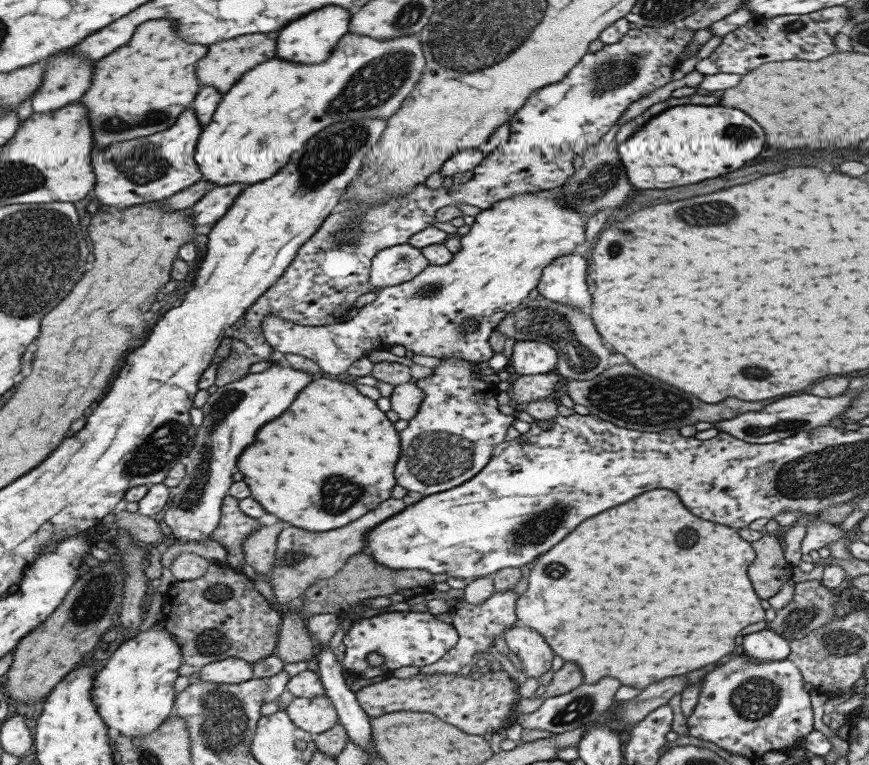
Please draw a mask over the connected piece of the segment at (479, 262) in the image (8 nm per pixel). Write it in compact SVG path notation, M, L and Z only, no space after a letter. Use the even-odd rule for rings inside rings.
M558 187L517 194L495 202L487 210L481 209L474 216L469 231L460 237L459 251L452 254L447 264L428 264L411 280L378 289L374 301L358 308L350 320L321 326L299 326L283 321L275 314L267 314L262 321L264 340L273 351L304 357L327 374L343 374L357 359L366 357L366 353L389 350L394 345L402 346L409 355L486 363L493 355L487 344L491 332L511 309L519 306L521 300L536 288L543 267L559 255L573 253L576 246L585 242L586 215L575 212L573 208L563 208L559 193ZM466 321L476 323L472 332L462 330Z

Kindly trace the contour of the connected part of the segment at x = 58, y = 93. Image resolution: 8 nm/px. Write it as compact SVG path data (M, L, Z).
M57 56L45 70L41 86L31 98L33 112L53 112L79 100L89 86L91 68L79 56Z

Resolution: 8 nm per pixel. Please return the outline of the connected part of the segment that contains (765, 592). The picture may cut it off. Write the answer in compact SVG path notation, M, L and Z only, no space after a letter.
M763 535L750 543L755 552L747 576L759 598L769 599L791 578L793 566L784 558L784 550L775 536Z

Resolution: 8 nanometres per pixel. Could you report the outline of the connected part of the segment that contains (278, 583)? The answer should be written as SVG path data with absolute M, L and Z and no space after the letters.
M389 497L385 502L377 504L373 510L369 510L365 516L331 532L311 532L295 526L282 528L277 535L276 558L273 558L271 572L263 576L269 583L277 603L281 605L287 603L291 607L301 598L309 585L321 579L331 578L349 557L365 550L365 536L373 526L401 512L405 506L401 499Z

